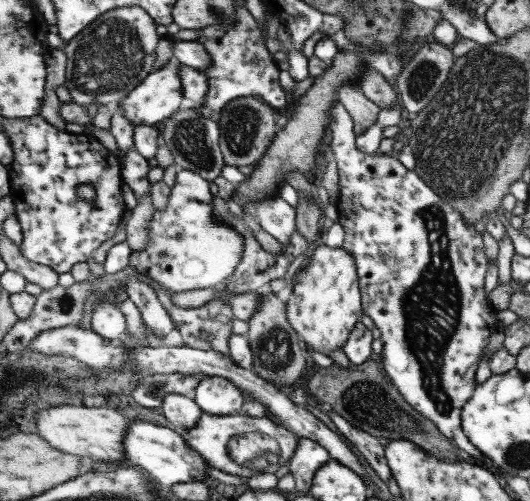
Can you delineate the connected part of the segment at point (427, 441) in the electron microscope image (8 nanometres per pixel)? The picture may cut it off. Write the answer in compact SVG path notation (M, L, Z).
M373 361L361 365L353 365L351 370L342 369L335 364L332 367L321 367L308 379L308 389L324 403L326 408L332 408L339 415L350 421L355 427L373 434L383 442L402 439L411 440L419 444L426 452L446 462L465 462L468 460L462 455L456 445L453 445L426 417L419 415L391 385L389 376Z

